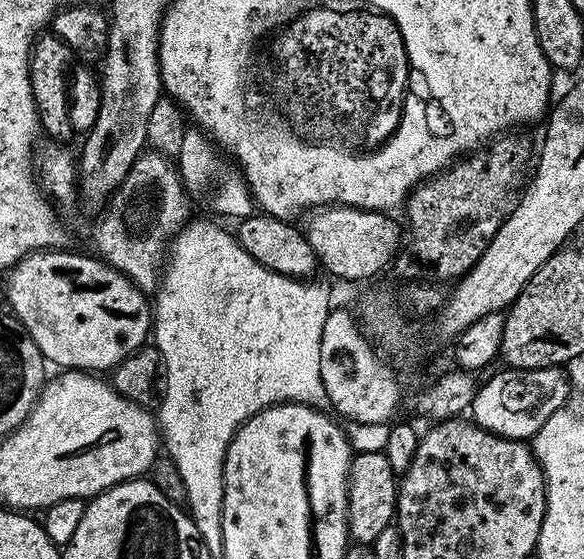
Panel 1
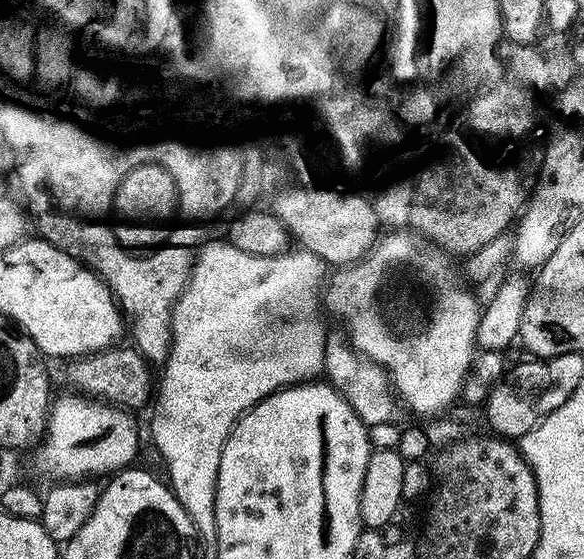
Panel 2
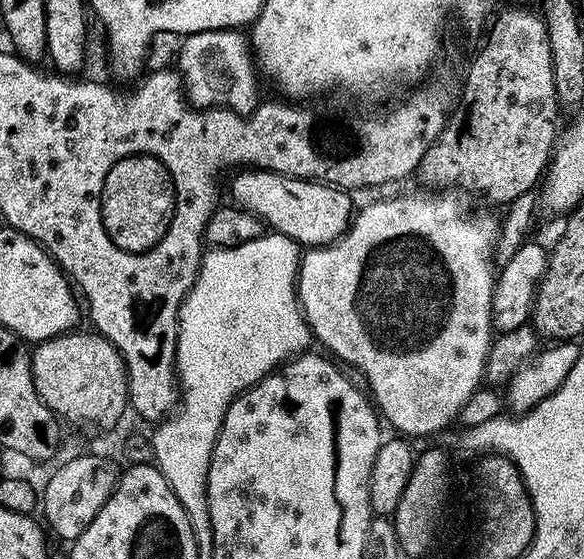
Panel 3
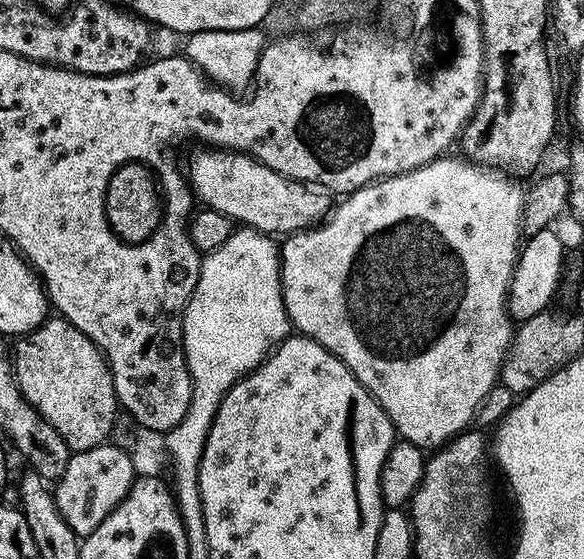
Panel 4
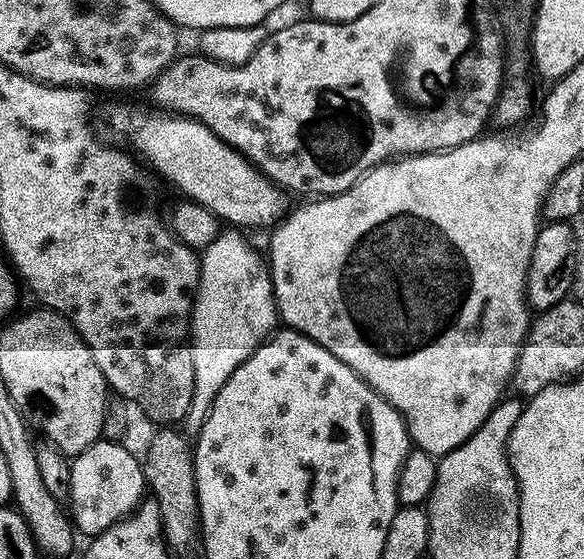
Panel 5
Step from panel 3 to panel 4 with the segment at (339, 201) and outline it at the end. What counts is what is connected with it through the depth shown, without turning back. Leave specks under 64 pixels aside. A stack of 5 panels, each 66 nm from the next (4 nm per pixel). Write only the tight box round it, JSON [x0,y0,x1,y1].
[186,146,333,238]

